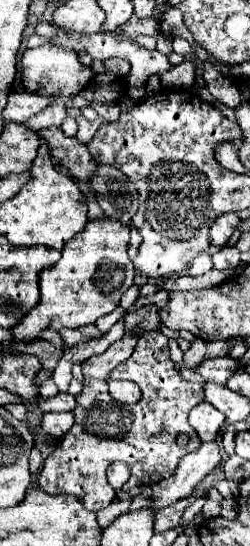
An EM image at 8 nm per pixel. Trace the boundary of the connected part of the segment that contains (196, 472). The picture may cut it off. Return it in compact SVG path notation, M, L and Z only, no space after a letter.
M215 441L201 443L201 447L193 453L187 453L175 473L167 477L165 481L159 481L153 485L153 491L159 491L159 497L153 497L151 509L163 509L179 499L185 499L191 495L191 491L201 483L207 475L211 475L219 465L223 463L219 445Z

